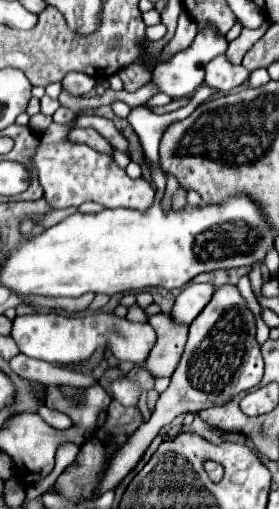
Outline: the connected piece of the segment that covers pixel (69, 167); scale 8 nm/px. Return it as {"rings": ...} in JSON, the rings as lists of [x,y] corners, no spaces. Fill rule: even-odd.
{"rings":[[[53,123],[41,137],[41,143],[33,157],[33,167],[37,169],[37,177],[43,187],[43,199],[47,199],[51,209],[79,207],[81,203],[95,201],[111,209],[127,207],[145,211],[155,197],[149,181],[145,181],[143,177],[131,179],[109,153],[95,151],[93,147],[81,143],[71,143],[67,139],[67,127],[57,123]]]}

